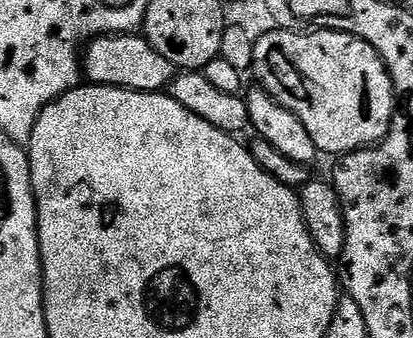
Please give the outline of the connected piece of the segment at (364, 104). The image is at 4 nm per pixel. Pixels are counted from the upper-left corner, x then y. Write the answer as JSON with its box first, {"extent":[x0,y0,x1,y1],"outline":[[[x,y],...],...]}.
{"extent":[251,28,395,156],"outline":[[[273,28],[270,34],[265,34],[262,38],[258,37],[255,41],[255,54],[251,74],[252,77],[257,77],[256,85],[260,89],[266,90],[280,106],[287,108],[287,112],[299,116],[303,128],[307,128],[307,133],[311,135],[311,140],[315,140],[317,149],[322,155],[333,154],[332,156],[340,156],[350,154],[353,150],[363,150],[375,146],[388,134],[389,125],[393,123],[395,95],[393,93],[391,76],[379,56],[379,52],[375,52],[375,48],[371,48],[371,44],[367,44],[367,40],[363,40],[354,34],[339,32],[338,30],[319,30],[316,28],[310,29],[308,32],[298,32],[293,28]]]}

